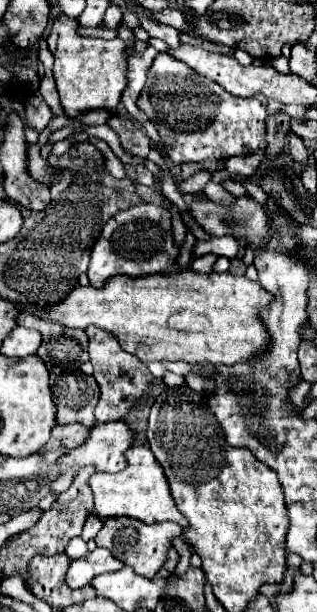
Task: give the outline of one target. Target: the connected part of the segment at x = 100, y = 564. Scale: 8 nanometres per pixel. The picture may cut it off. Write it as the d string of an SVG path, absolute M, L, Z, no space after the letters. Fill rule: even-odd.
M94 549L86 553L82 559L70 561L70 567L66 571L66 585L70 589L80 589L92 581L92 577L108 573L108 571L118 571L122 569L122 561L118 561L108 549Z

